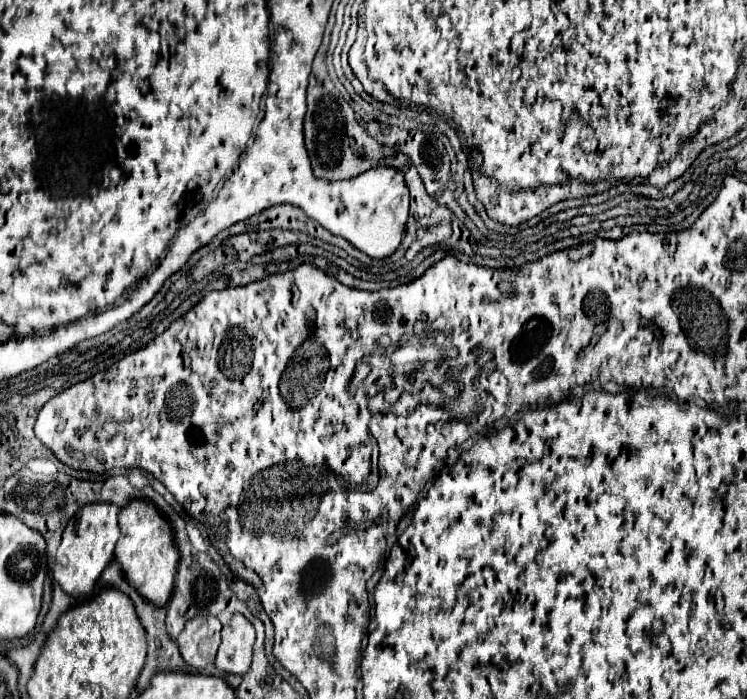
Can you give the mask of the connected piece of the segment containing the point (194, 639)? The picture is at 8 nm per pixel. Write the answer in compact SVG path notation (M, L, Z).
M213 615L191 619L177 637L177 645L183 659L195 669L203 669L207 663L215 661L219 643L221 623Z

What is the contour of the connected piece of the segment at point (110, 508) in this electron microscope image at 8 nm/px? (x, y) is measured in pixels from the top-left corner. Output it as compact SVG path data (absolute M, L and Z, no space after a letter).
M89 503L69 519L61 545L55 555L53 579L61 585L61 589L69 595L87 595L103 569L113 561L113 549L119 539L119 525L117 525L119 507L113 503Z

